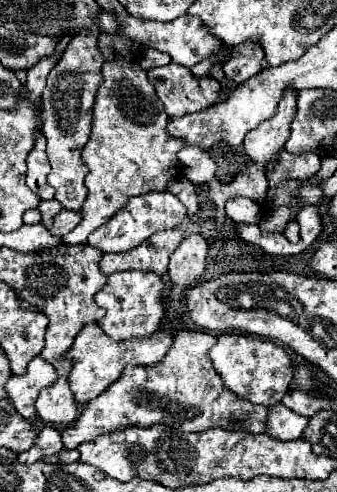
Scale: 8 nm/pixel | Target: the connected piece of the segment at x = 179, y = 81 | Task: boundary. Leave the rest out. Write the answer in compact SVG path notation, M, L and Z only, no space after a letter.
M177 63L155 67L147 71L147 77L169 117L203 111L221 99L221 85L217 79L195 79L187 67Z

